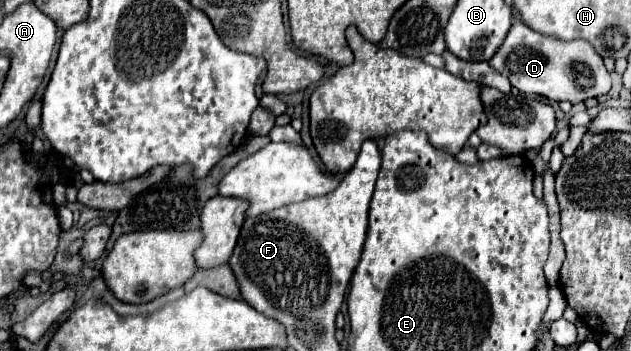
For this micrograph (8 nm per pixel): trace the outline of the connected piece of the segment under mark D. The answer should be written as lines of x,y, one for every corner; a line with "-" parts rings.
515,19
503,45
489,63
493,69
509,77
511,85
521,93
543,95
551,101
569,101
575,105
589,97
599,97
611,89
611,77
603,65
603,59
585,39
559,41
545,37
519,19

